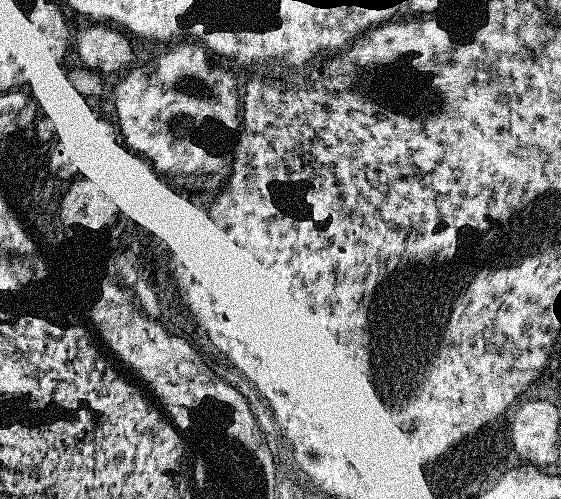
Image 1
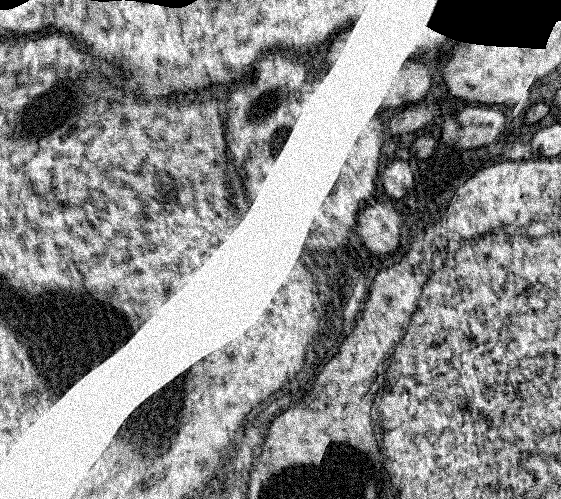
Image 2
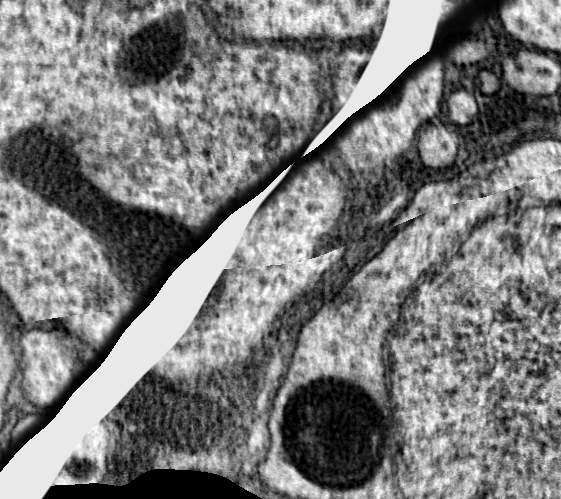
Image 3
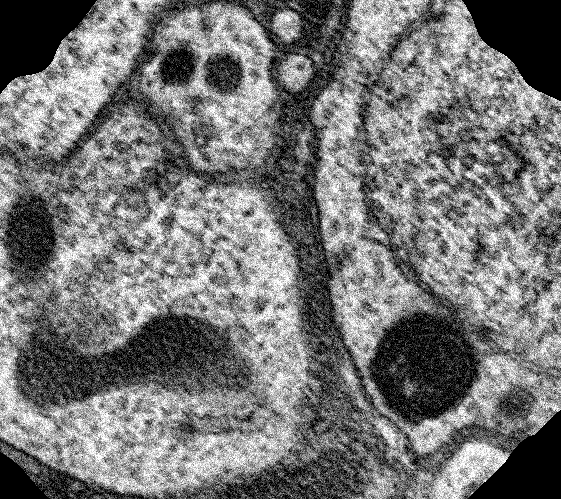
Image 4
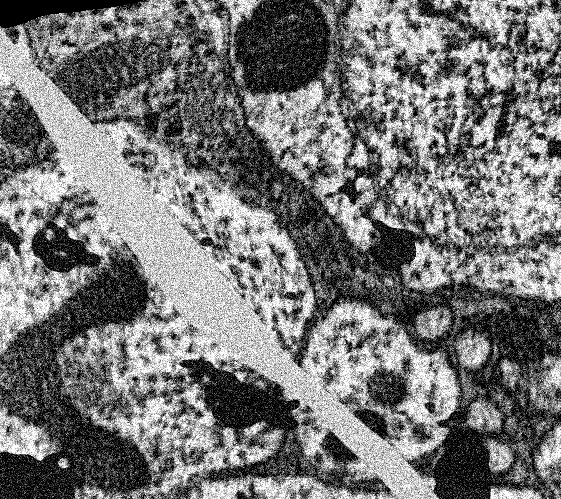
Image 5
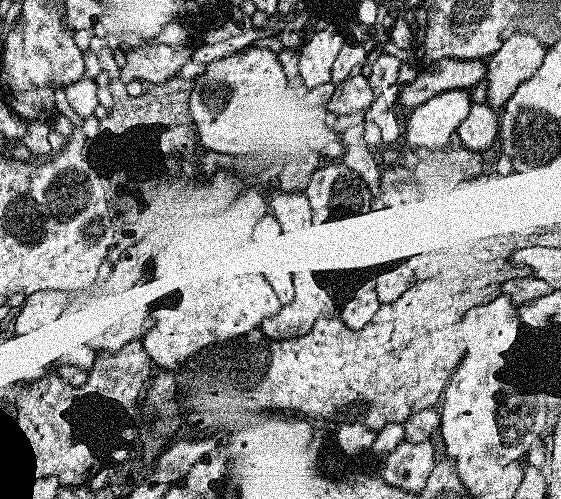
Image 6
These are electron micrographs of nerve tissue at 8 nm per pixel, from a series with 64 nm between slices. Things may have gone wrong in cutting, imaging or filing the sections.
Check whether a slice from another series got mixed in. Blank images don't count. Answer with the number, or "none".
6

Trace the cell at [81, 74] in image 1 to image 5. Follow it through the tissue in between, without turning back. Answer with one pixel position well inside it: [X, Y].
[482, 417]

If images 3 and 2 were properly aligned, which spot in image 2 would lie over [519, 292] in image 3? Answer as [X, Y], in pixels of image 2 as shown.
[476, 319]

